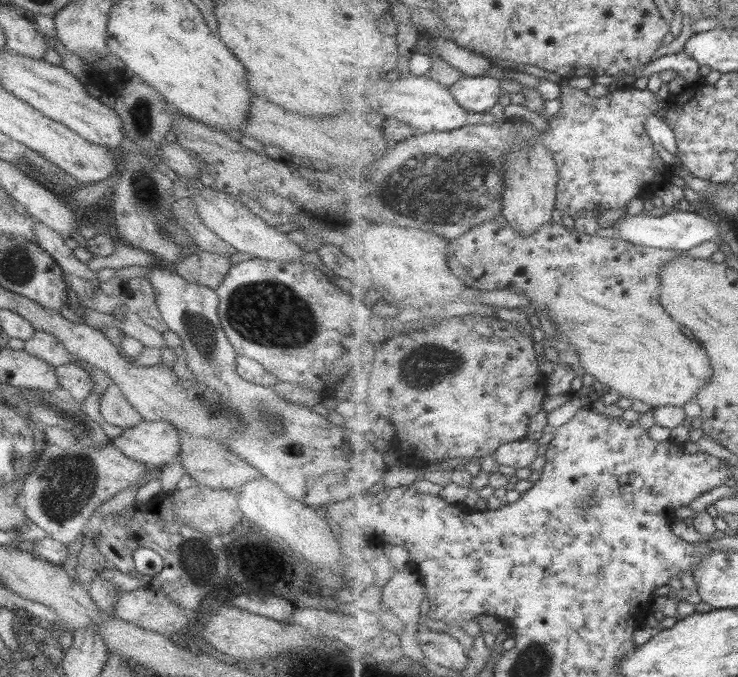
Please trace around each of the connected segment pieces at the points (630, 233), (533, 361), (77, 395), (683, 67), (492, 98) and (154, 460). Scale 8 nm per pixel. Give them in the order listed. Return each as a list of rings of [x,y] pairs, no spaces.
[[[673,210],[660,216],[647,216],[644,213],[632,216],[623,215],[615,222],[611,222],[611,226],[615,232],[617,231],[620,239],[633,245],[679,252],[687,252],[691,248],[703,244],[703,242],[711,242],[715,236],[721,236],[721,229],[717,223],[713,223],[710,218],[705,218],[689,210]]]
[[[447,314],[442,321],[427,325],[417,330],[390,337],[384,342],[379,343],[373,348],[372,363],[368,370],[359,376],[353,391],[351,400],[351,410],[359,416],[363,416],[361,412],[361,404],[369,402],[369,408],[373,410],[373,414],[379,414],[381,418],[389,418],[393,420],[393,424],[397,426],[397,430],[393,430],[394,448],[392,450],[393,457],[401,459],[415,467],[424,468],[429,464],[435,464],[440,460],[447,458],[473,458],[473,456],[489,456],[495,454],[496,450],[507,444],[508,442],[524,440],[529,432],[529,422],[533,416],[537,416],[541,410],[546,410],[546,401],[549,398],[547,391],[547,376],[539,372],[539,364],[537,364],[536,343],[532,337],[521,332],[514,324],[499,318],[497,315],[493,317],[481,317],[474,315],[454,316]]]
[[[72,362],[54,370],[58,386],[67,390],[74,402],[81,403],[92,393],[93,379],[82,366]]]
[[[684,49],[678,53],[663,55],[629,75],[632,75],[635,79],[648,78],[651,74],[665,72],[665,70],[675,70],[684,78],[687,87],[698,84],[698,82],[705,82],[705,77],[699,74],[701,65],[694,58],[691,58]]]
[[[463,76],[449,87],[455,102],[468,112],[488,112],[505,93],[495,77]]]
[[[142,420],[137,426],[123,429],[118,436],[111,439],[111,443],[127,458],[132,458],[150,468],[164,468],[174,463],[177,458],[180,447],[178,432],[179,429],[166,420],[155,422]]]

